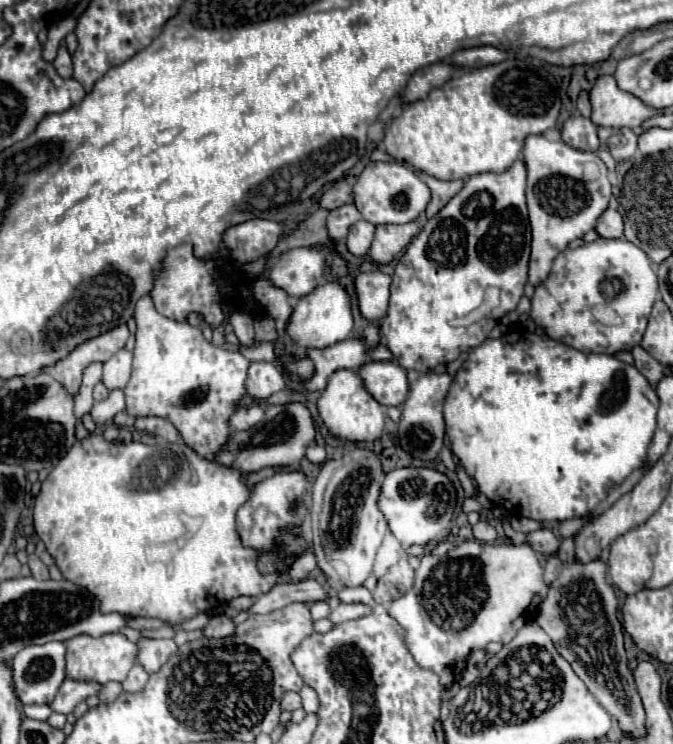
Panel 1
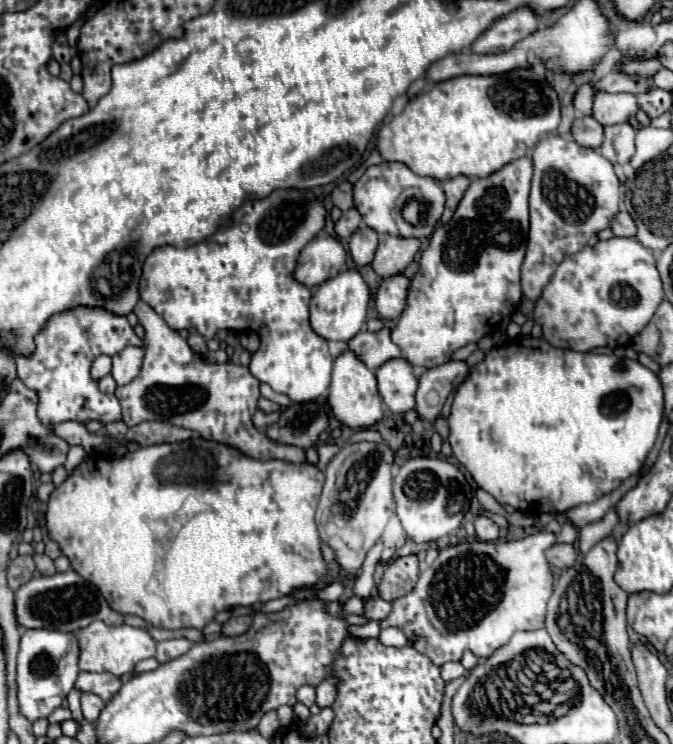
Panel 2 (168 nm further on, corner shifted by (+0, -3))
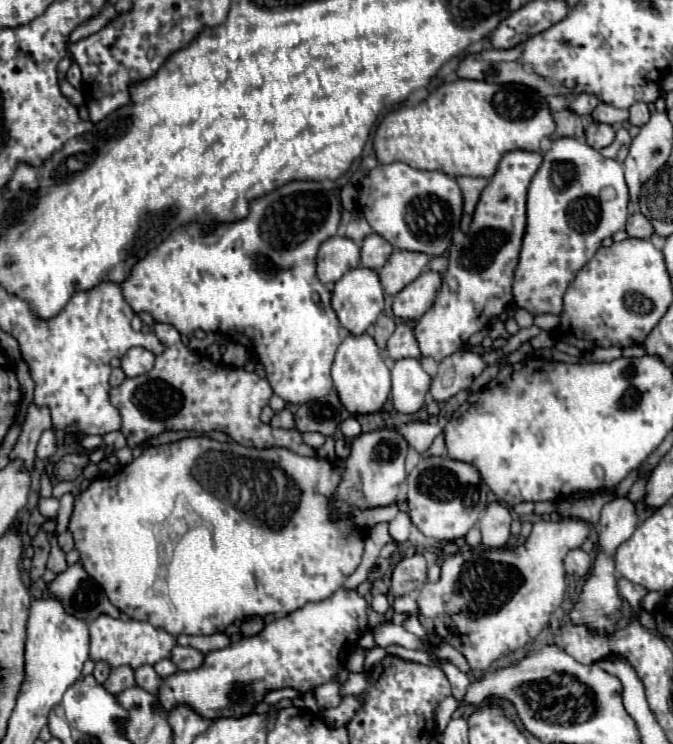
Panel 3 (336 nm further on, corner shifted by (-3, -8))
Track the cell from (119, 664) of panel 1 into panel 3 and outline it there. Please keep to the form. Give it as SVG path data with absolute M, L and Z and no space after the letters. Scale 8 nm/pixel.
M106 613L90 621L90 659L94 661L102 659L112 667L130 665L132 669L138 669L140 665L154 665L160 659L170 657L174 647L176 647L176 637L164 629L150 625L148 621L136 621L136 619L122 621Z

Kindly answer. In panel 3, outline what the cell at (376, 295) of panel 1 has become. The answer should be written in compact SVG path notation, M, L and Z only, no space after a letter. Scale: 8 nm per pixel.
M424 271L416 281L412 281L406 289L394 295L392 311L396 317L404 321L418 321L434 303L438 289L442 285L442 273Z

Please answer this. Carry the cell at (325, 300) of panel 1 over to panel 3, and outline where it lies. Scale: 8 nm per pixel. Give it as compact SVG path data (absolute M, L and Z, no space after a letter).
M356 267L348 271L332 289L332 307L340 319L340 323L352 333L362 335L366 333L378 319L378 315L384 311L384 289L380 283L380 277L374 269L368 267Z

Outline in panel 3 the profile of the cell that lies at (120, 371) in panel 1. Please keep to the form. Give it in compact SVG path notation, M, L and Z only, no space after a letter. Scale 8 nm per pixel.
M144 347L128 349L128 353L122 357L122 369L126 377L138 377L142 373L148 373L154 367L154 353L150 353Z

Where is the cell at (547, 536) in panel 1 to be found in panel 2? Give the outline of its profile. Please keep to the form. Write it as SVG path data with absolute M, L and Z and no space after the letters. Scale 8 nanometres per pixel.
M553 544L547 552L545 552L549 564L557 566L557 568L567 568L577 560L577 550L571 544Z

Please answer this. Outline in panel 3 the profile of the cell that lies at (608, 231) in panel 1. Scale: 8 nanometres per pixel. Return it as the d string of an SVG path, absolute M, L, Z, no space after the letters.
M634 213L628 219L626 231L628 231L630 237L638 237L638 239L650 239L650 235L654 233L650 221L646 221L646 217L642 217L642 213Z

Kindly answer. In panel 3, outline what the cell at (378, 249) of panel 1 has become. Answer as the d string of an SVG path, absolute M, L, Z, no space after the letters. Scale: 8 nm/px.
M394 251L388 263L380 269L380 281L388 295L400 293L406 285L410 285L420 273L426 271L430 257L424 253L412 251Z

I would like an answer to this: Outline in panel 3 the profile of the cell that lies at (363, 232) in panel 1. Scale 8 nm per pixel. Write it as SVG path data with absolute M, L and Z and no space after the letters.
M378 233L368 235L362 241L362 265L370 269L380 269L392 255L392 245Z

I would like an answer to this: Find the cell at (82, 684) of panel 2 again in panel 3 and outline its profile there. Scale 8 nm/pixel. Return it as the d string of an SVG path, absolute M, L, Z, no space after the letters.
M116 667L116 669L112 669L112 673L110 673L110 677L108 677L108 681L104 685L114 695L122 693L124 689L134 687L136 685L134 669L130 669L130 667Z

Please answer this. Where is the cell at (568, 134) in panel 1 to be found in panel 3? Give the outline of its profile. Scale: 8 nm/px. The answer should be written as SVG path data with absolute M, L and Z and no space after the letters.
M590 123L586 127L586 143L594 149L602 149L614 141L614 127L606 123Z

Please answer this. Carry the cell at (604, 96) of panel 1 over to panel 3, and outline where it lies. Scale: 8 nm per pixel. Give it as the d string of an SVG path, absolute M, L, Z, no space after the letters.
M600 103L594 111L592 111L592 119L598 123L608 123L608 125L618 125L624 123L628 119L628 109L618 109L606 103Z

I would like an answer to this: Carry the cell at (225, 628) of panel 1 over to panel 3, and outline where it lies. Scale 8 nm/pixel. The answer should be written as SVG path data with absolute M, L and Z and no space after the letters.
M252 617L252 619L246 619L240 629L242 629L242 635L256 635L256 633L262 631L262 627L264 627L264 619Z

